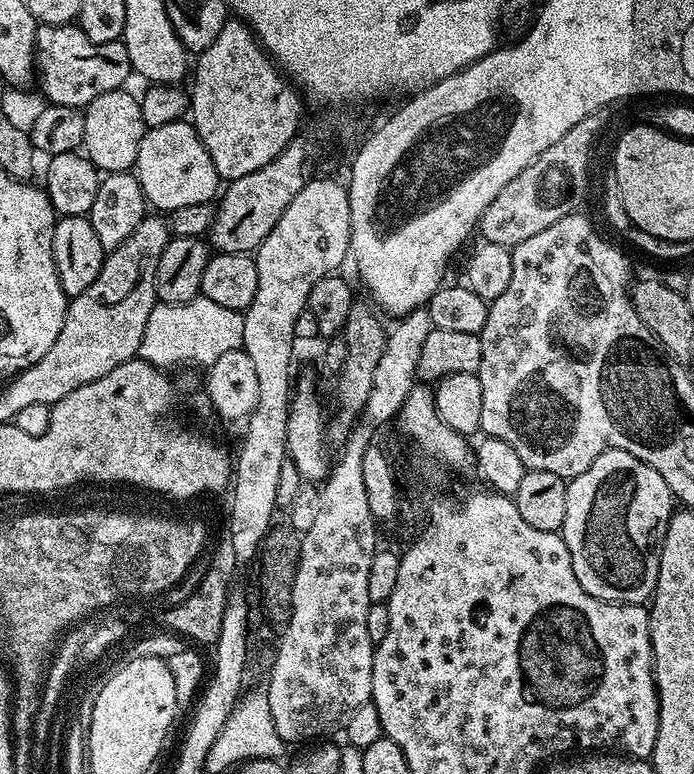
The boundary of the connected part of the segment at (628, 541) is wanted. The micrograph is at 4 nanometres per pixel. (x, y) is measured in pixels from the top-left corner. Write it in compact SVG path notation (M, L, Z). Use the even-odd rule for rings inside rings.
M607 448L594 458L590 470L571 477L567 486L562 535L582 590L599 600L611 600L613 604L644 604L656 591L660 545L664 543L666 526L674 511L674 497L662 474L626 450Z

